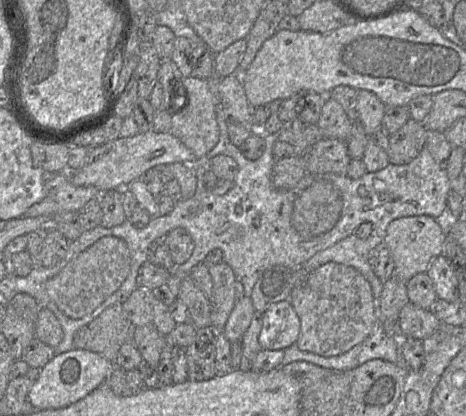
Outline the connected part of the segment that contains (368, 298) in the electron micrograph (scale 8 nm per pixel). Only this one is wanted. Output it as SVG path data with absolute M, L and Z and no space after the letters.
M327 262L308 272L292 290L289 298L300 319L300 333L295 343L302 351L323 357L340 355L365 340L378 319L377 299L369 282L351 266Z

